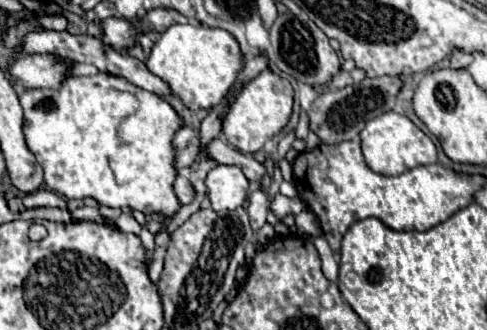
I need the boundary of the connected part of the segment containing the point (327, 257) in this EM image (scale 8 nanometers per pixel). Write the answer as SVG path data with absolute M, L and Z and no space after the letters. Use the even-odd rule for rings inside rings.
M313 238L315 248L320 255L322 272L327 280L335 282L337 280L337 272L339 272L339 264L333 260L333 252L327 244L325 238Z

